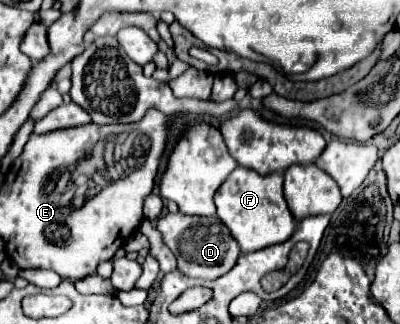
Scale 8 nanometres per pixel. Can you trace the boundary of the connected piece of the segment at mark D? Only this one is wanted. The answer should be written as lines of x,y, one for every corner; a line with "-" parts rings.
163,213
157,221
157,229
163,235
163,243
177,257
177,269
187,277
217,279
233,269
239,257
239,245
233,241
229,229
217,217
195,217
183,213

